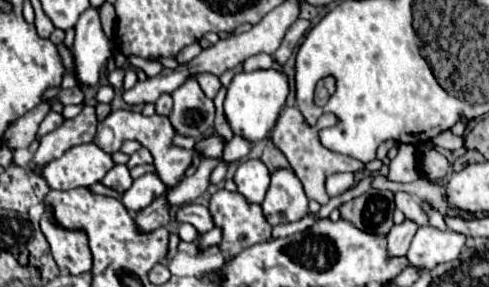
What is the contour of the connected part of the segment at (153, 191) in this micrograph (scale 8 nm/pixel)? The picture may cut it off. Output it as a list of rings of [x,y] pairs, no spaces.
[[[146,173],[134,181],[134,185],[122,195],[122,203],[130,213],[138,213],[140,209],[148,207],[156,197],[166,191],[166,185],[160,181],[158,173]]]

